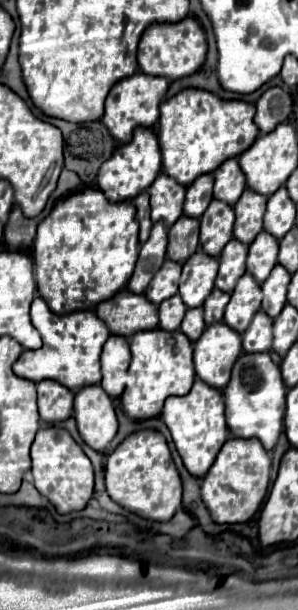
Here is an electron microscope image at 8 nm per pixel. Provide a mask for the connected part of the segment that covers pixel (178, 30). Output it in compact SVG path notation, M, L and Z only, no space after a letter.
M187 16L177 24L153 24L153 26L149 26L141 36L137 60L139 60L139 68L145 74L165 76L169 80L179 80L183 76L195 74L203 66L205 54L207 54L205 34L203 34L201 26L197 24L197 20L193 16Z

